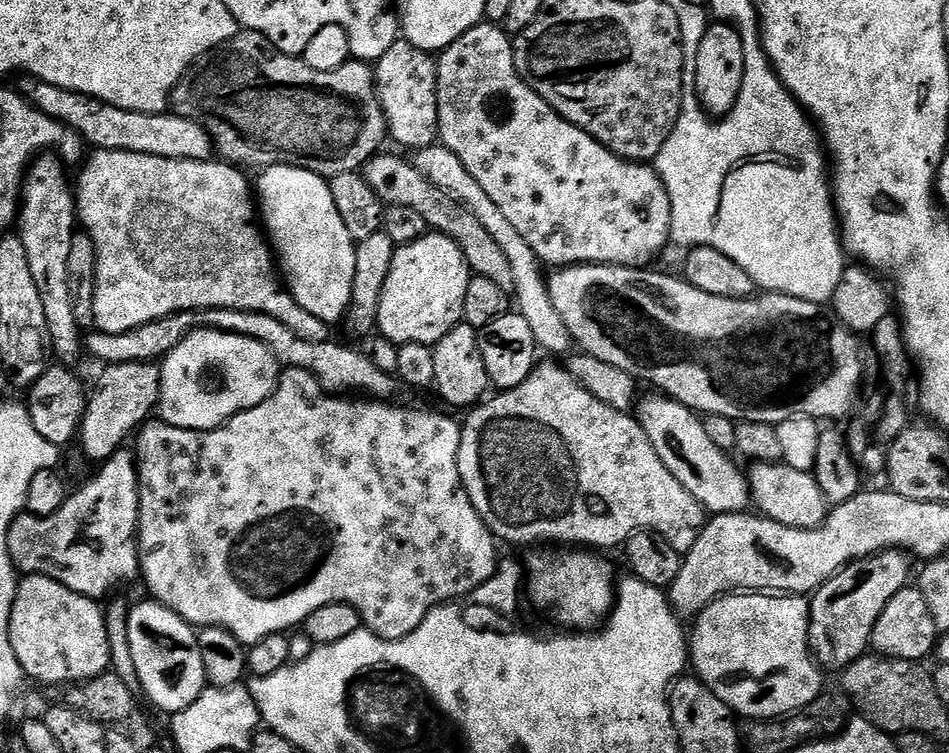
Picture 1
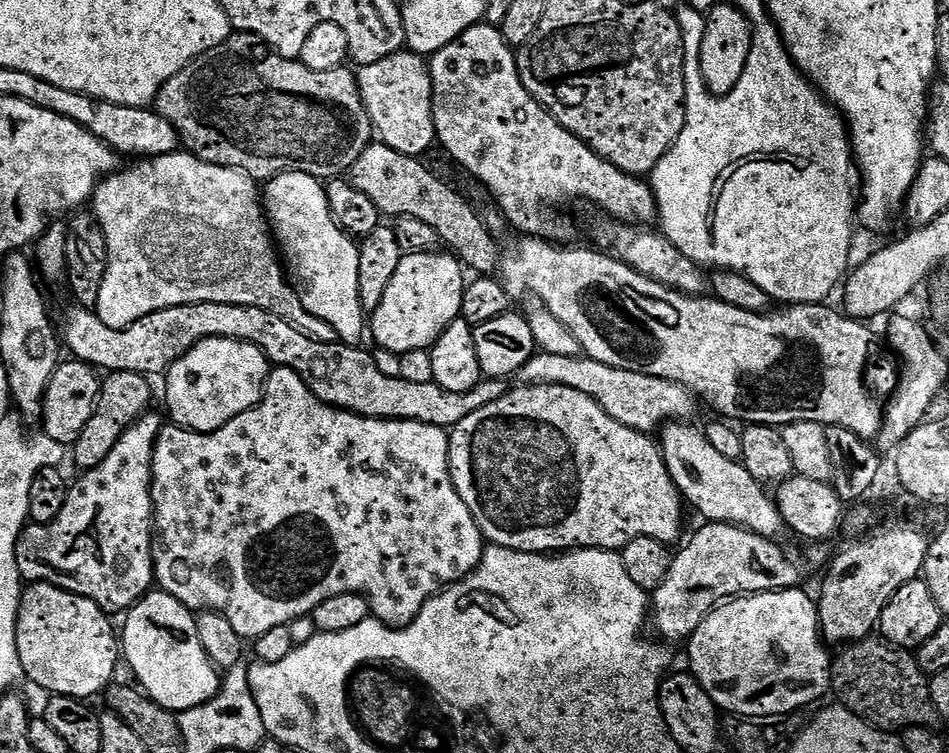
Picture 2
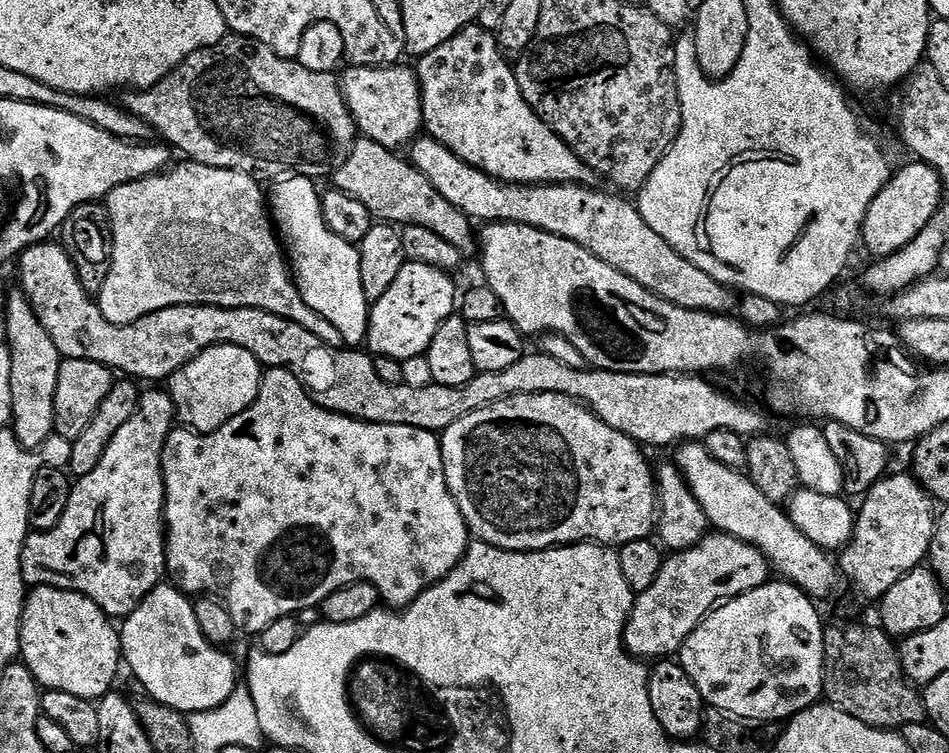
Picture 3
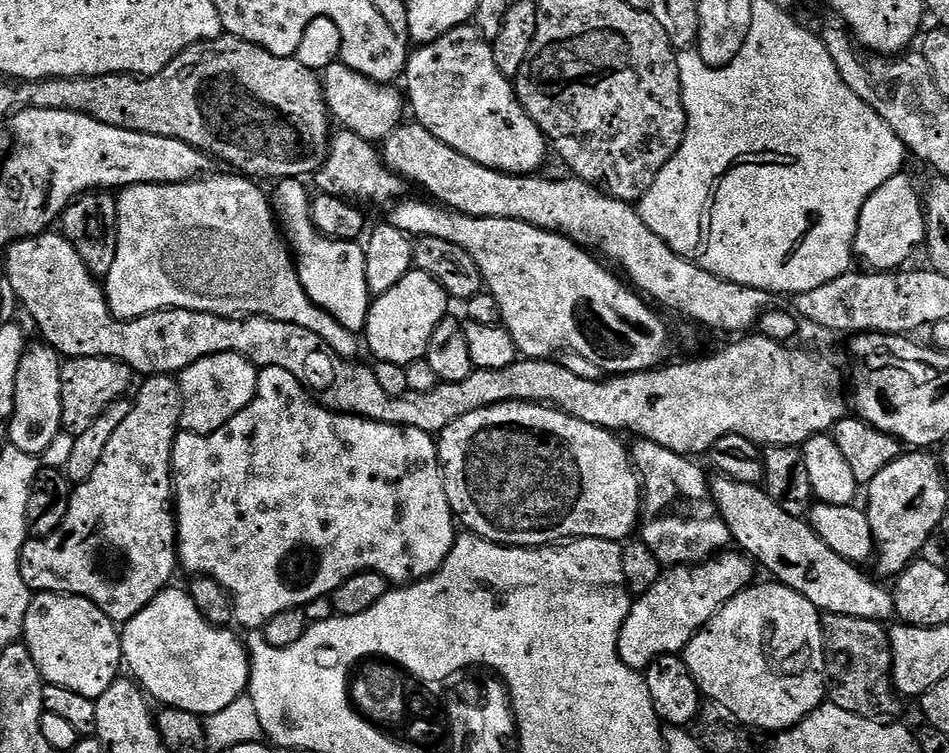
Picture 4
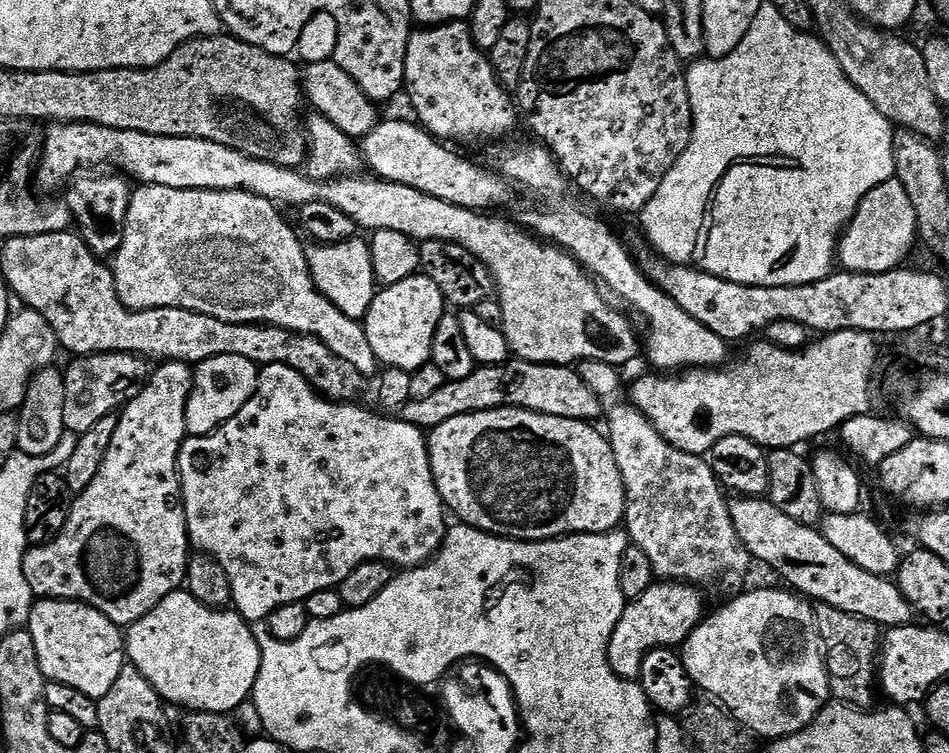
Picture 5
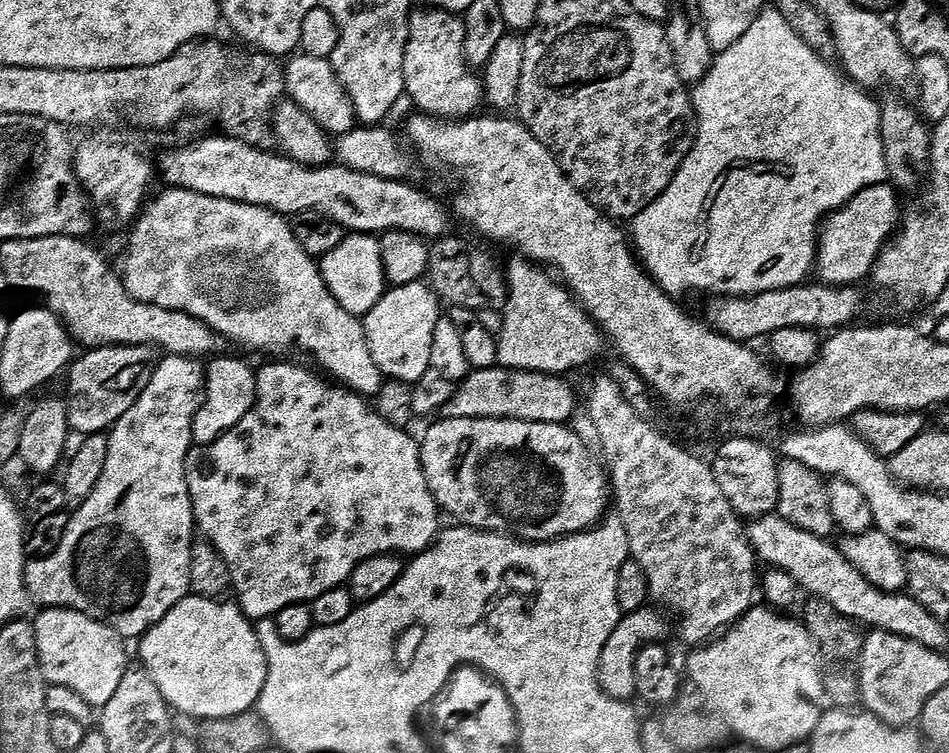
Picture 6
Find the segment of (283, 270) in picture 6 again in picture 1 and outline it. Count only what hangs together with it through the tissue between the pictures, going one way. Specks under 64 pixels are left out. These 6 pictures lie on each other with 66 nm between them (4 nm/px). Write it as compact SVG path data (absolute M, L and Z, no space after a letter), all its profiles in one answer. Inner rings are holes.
M95 149L87 159L83 161L79 169L80 181L74 184L76 193L76 211L79 223L83 231L94 242L98 254L98 274L96 275L96 293L94 294L94 314L96 315L95 327L102 332L110 334L122 334L135 328L146 326L155 320L161 320L167 316L173 316L179 312L198 312L202 308L229 308L230 310L250 310L270 314L270 318L278 318L282 326L290 326L298 338L306 338L310 342L329 339L329 325L323 324L310 310L302 310L298 302L290 295L288 289L278 271L274 253L258 223L258 208L254 203L254 192L250 187L250 180L243 176L239 167L227 162L211 160L175 160L174 158L154 158L150 154L134 154L122 150Z

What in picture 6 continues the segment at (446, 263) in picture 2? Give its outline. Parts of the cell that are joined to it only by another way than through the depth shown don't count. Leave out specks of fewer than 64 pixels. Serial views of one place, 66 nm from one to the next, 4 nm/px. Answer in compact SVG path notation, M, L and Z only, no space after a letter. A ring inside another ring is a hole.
M427 283L389 287L375 306L362 317L366 342L378 370L389 380L418 383L430 371L430 342L434 342L434 326L442 318L442 301Z

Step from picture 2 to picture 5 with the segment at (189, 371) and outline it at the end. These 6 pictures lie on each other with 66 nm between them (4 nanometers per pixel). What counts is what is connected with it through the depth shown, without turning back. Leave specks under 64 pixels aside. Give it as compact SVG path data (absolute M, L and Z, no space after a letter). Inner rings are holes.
M219 356L203 360L195 365L192 374L192 393L186 406L186 426L188 436L208 436L211 432L230 422L250 402L250 398L256 392L260 368L250 358L238 358L237 356Z

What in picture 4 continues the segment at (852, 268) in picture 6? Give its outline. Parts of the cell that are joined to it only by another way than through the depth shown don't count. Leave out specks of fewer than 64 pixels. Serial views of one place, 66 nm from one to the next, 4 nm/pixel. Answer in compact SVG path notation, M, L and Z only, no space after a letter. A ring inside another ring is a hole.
M907 174L890 178L890 182L882 182L870 198L866 198L866 206L862 206L858 218L856 243L854 252L857 257L865 260L867 267L881 272L900 270L916 252L916 247L926 240L924 226L924 201L921 189Z

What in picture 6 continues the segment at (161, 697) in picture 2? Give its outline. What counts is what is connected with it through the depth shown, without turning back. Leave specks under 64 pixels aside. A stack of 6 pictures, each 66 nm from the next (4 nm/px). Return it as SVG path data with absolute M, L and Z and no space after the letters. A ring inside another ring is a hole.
M189 594L170 610L170 614L166 614L166 618L162 618L162 622L155 624L138 640L139 663L152 675L154 682L158 682L158 690L162 690L165 702L177 713L197 716L200 722L253 711L260 703L262 686L266 686L268 659L255 623L245 616L239 603L224 602L220 598Z

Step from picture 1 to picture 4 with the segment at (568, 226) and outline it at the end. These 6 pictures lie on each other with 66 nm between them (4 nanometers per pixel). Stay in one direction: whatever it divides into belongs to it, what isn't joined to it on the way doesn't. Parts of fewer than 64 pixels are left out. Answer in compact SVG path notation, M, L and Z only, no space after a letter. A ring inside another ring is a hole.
M469 22L458 26L454 30L450 30L446 34L442 34L442 38L438 38L432 44L419 45L409 55L408 65L404 67L404 74L402 77L403 83L408 83L408 92L406 91L406 100L410 105L410 112L414 115L415 123L421 124L426 130L430 130L430 134L434 134L434 138L438 138L442 142L446 142L446 146L450 146L454 150L458 150L458 154L466 154L466 158L470 158L474 162L478 162L487 168L493 168L499 172L509 172L515 176L527 176L529 174L536 174L541 171L540 168L544 164L544 159L547 158L548 152L550 156L550 141L545 136L544 131L538 127L533 120L526 114L526 110L520 105L520 99L516 97L516 90L513 81L509 77L502 74L502 70L498 68L498 62L494 60L494 50L491 43L485 40L480 35L480 31L476 29L475 23Z

